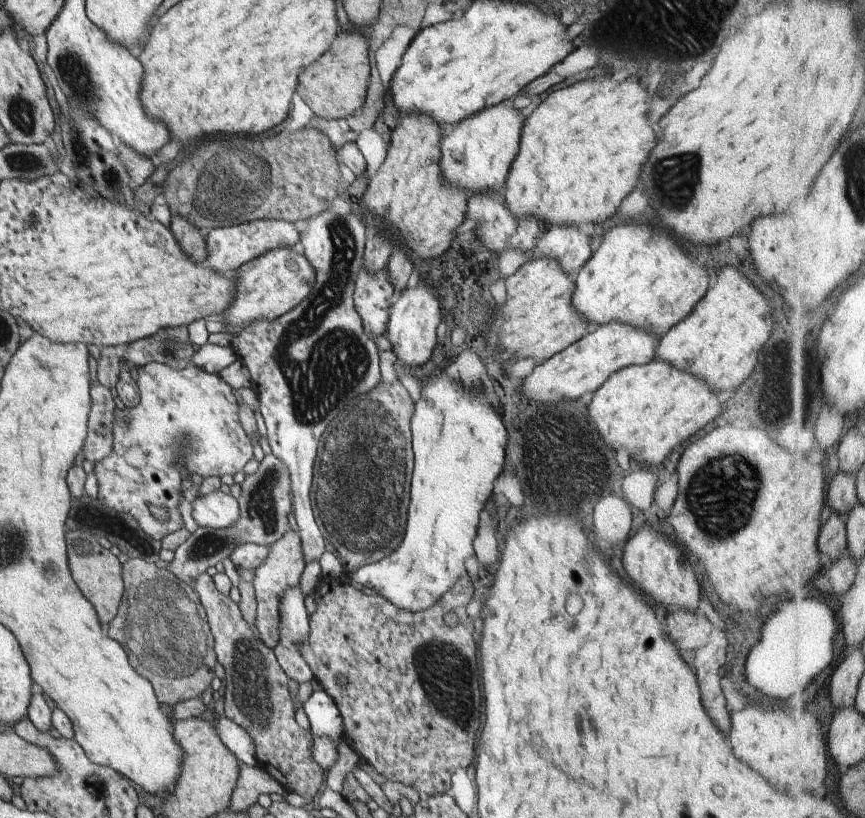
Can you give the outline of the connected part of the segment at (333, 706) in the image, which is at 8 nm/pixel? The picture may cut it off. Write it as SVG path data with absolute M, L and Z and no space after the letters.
M320 688L314 690L303 708L309 718L312 734L330 737L338 744L344 739L345 728L337 703Z

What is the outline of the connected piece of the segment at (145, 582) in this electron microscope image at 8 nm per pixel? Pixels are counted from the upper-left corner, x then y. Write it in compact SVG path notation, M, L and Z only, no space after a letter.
M128 559L122 567L125 588L119 609L108 623L108 636L126 648L129 663L142 677L148 679L161 703L174 706L180 701L202 698L204 690L214 680L218 666L213 636L207 614L190 580L180 580L168 569L159 569L142 559Z

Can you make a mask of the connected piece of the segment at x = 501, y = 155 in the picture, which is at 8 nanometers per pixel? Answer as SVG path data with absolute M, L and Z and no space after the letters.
M500 103L482 109L448 129L439 144L439 170L443 180L451 187L463 189L468 196L487 191L498 193L506 182L512 161L520 148L519 140L525 121L520 111Z

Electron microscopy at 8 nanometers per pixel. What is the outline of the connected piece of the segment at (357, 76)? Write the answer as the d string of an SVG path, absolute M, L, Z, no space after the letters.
M360 28L338 30L329 49L299 74L298 94L317 117L343 119L357 113L364 104L371 75L369 40Z

